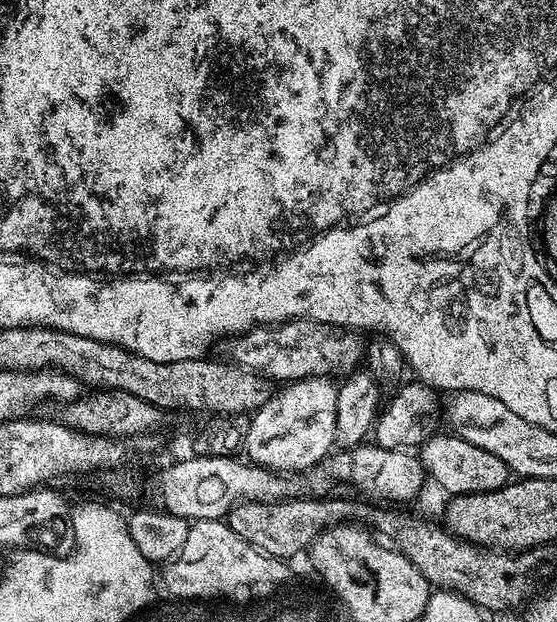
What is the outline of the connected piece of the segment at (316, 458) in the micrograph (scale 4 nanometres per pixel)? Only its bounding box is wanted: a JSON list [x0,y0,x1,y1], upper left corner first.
[244,377,339,473]

